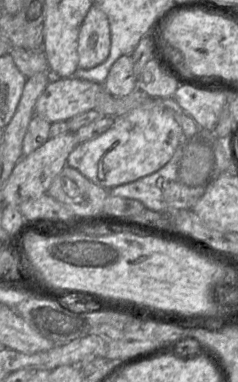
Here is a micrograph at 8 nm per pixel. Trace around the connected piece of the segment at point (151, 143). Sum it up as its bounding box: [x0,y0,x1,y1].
[67,101,184,190]

